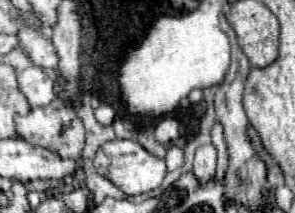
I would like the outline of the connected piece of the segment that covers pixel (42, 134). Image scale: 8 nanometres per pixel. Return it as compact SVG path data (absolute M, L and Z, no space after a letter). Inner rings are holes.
M54 99L46 107L32 107L32 111L24 117L16 117L16 129L18 137L26 139L30 143L36 143L40 147L56 151L60 157L72 157L80 159L80 151L84 147L84 127L82 121L76 117L74 109L66 109L60 99Z

